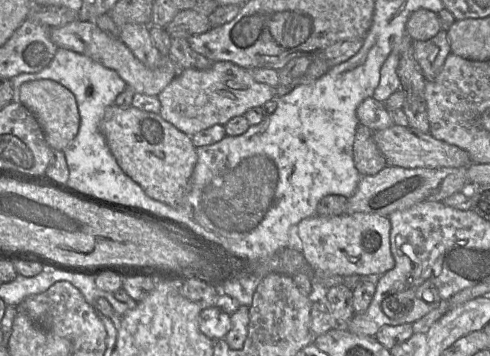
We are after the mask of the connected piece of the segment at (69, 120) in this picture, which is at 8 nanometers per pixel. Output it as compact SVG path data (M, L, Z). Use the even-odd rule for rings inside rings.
M51 79L24 82L20 87L20 102L38 119L47 143L52 149L64 151L79 131L80 114L74 94Z

